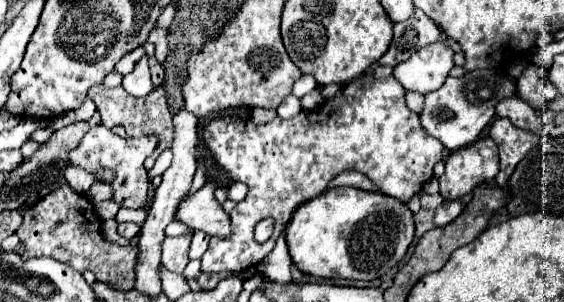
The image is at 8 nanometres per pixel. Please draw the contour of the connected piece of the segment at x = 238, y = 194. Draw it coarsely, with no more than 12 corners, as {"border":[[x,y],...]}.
{"border":[[230,183],[228,197],[242,201],[248,193],[248,185]]}

